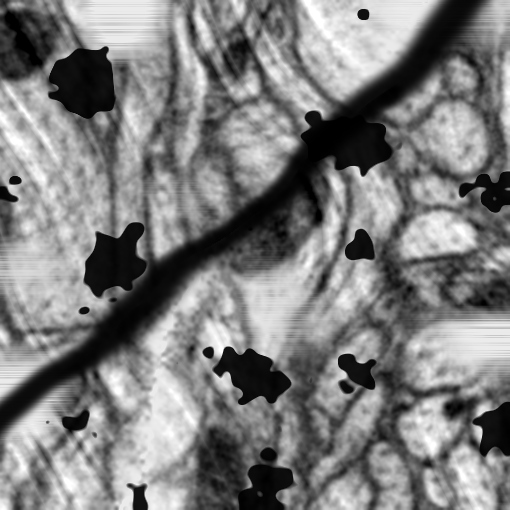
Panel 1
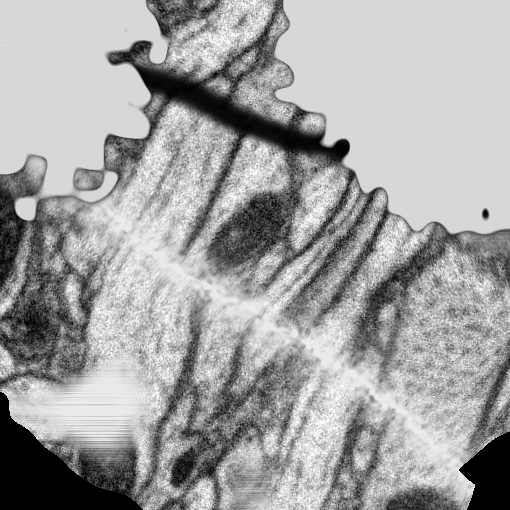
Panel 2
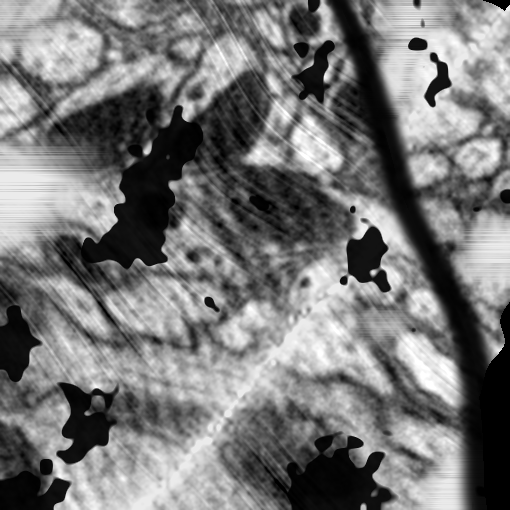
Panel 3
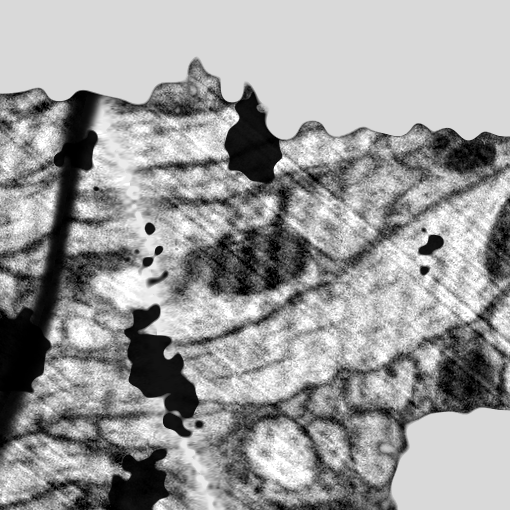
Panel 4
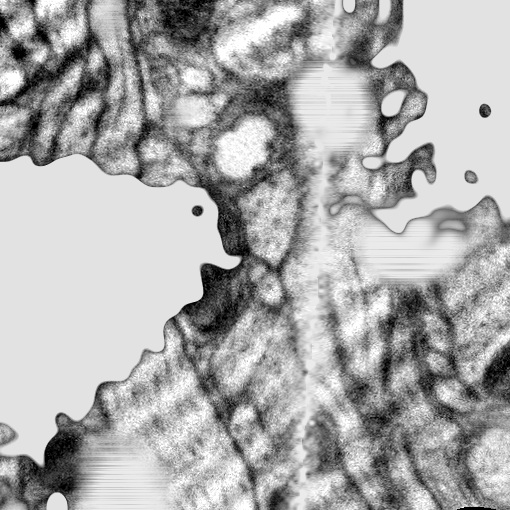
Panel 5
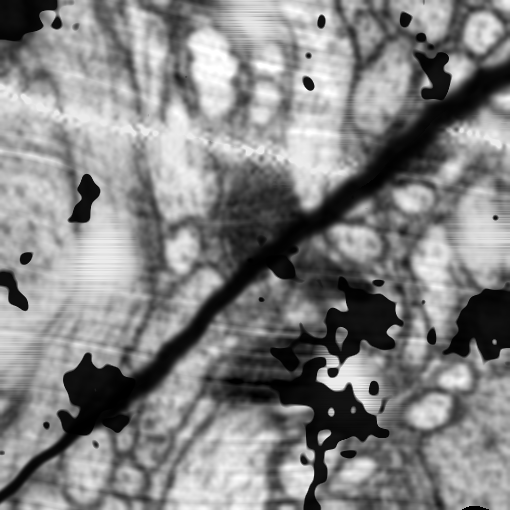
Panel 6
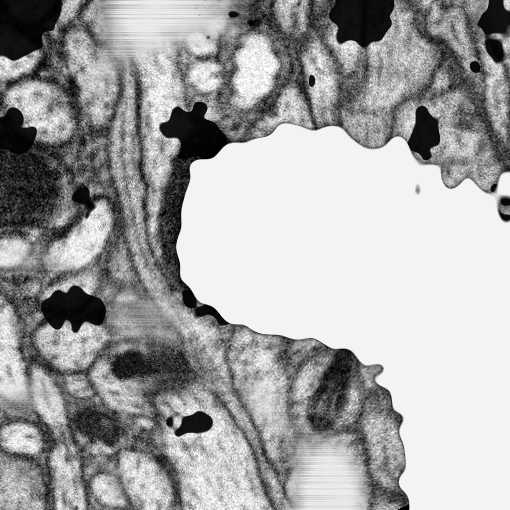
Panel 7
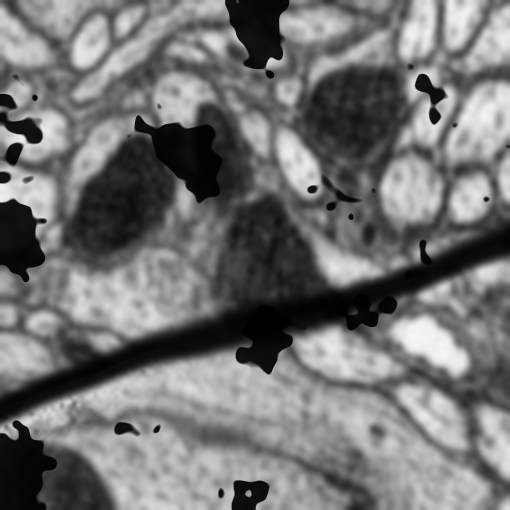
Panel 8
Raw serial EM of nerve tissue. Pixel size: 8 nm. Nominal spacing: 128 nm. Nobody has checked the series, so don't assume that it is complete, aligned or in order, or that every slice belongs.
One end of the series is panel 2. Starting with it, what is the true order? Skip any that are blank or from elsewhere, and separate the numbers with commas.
2, 4, 5, 1, 7, 6, 8, 3

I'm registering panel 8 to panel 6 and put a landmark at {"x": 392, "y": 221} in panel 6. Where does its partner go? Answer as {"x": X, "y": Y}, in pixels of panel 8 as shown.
{"x": 264, "y": 89}

